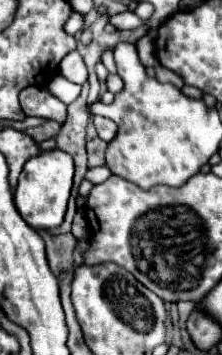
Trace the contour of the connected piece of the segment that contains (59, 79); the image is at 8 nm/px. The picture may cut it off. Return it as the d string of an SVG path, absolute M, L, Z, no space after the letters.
M60 74L56 75L47 86L50 93L66 105L71 104L78 97L81 88L80 85L69 82Z

